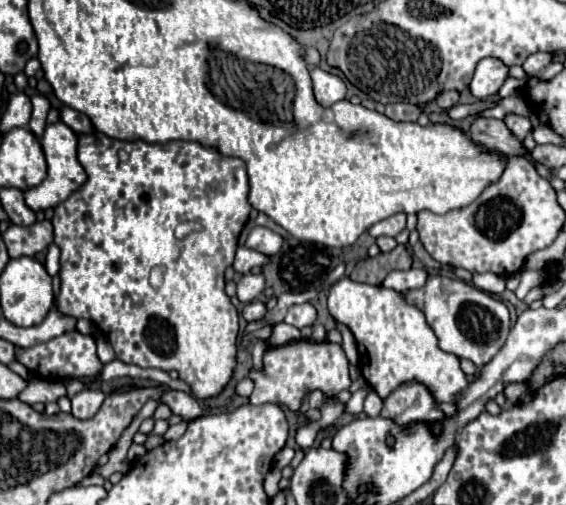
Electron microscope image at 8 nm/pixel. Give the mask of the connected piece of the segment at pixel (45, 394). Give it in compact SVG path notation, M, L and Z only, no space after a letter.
M29 380L29 386L17 396L17 400L29 405L47 404L47 402L57 402L61 396L65 396L65 386L61 382Z

